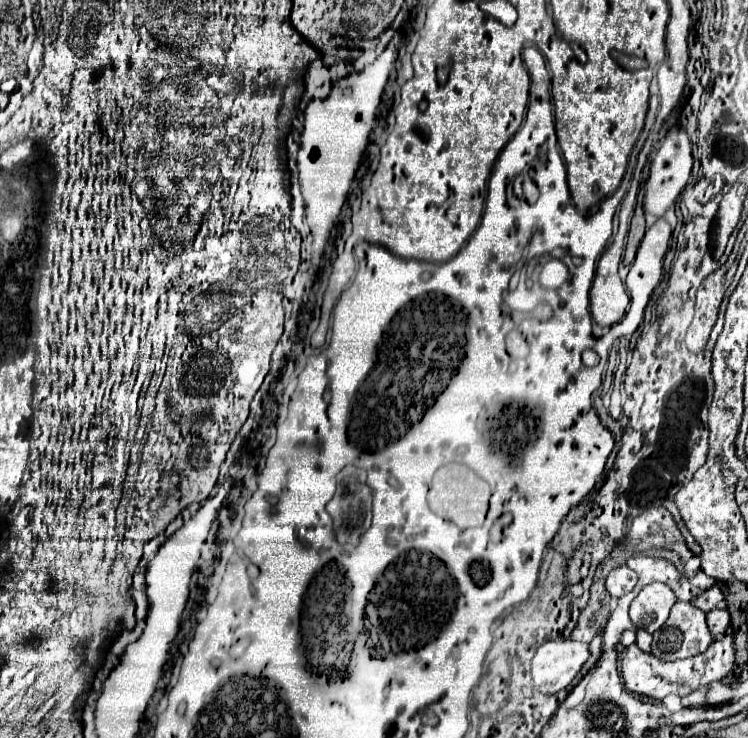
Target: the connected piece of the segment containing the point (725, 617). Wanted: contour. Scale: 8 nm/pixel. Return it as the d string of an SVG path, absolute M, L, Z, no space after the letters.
M715 608L715 610L707 612L707 626L709 626L709 630L711 630L715 640L725 636L725 630L729 628L729 624L731 624L731 616L729 616L727 610Z

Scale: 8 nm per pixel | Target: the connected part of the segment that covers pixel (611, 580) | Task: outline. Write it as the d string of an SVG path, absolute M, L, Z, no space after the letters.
M617 566L609 572L607 576L607 590L613 598L619 598L627 592L631 592L631 588L637 584L637 574L633 570L629 570L629 566Z

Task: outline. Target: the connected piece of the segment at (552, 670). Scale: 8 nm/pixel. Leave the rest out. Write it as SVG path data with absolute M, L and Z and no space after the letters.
M549 640L535 652L531 664L533 682L543 694L557 694L571 684L587 658L589 646L583 642Z

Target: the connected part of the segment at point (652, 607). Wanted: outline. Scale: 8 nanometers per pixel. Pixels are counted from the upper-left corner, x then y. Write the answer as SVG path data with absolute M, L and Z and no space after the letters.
M651 582L631 602L631 610L629 610L631 622L635 628L643 628L649 634L653 634L667 620L673 604L675 604L673 590L667 584Z

